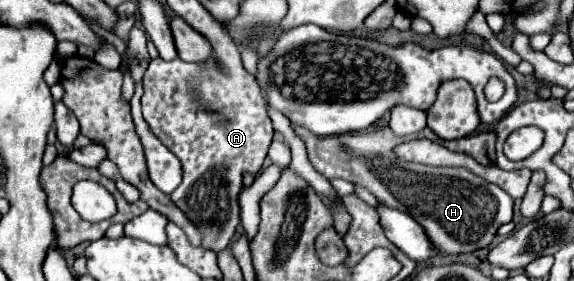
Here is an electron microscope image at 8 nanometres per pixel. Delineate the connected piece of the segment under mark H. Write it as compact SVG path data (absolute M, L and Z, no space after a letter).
M292 125L292 129L304 141L308 159L318 173L328 179L336 177L360 185L384 205L410 213L442 253L470 253L488 247L502 225L496 217L504 217L504 211L498 207L492 211L494 193L502 193L498 185L488 183L466 167L436 169L398 159L394 147L408 141L408 137L396 137L390 127L360 135L348 133L332 137L318 137L300 125Z

